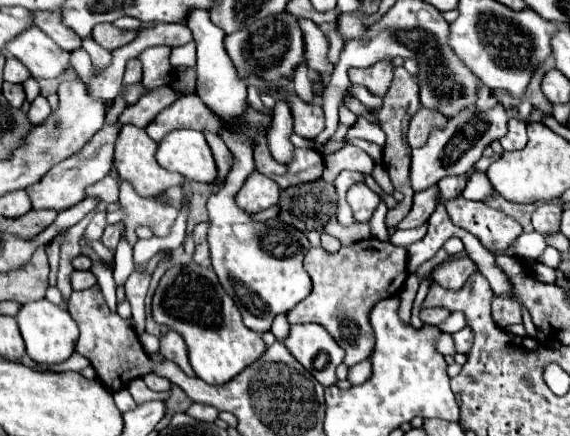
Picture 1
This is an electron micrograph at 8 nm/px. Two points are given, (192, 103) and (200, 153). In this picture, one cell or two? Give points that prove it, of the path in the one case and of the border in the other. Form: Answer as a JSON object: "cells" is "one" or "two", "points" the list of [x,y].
{"cells":"two","points":[[158,144],[164,138],[164,135],[167,135],[168,133],[170,133],[170,131],[175,131],[176,129],[186,128],[204,132]]}

